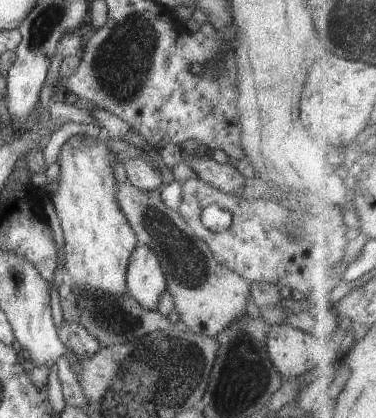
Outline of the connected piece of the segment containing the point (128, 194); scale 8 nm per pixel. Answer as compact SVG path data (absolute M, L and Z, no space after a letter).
M117 181L117 193L115 195L119 211L122 211L127 223L136 233L136 240L150 246L158 255L166 279L167 290L176 304L174 308L178 311L180 320L185 323L190 332L215 337L235 320L252 310L251 294L249 293L250 281L228 269L214 258L208 247L193 234L192 229L179 215L179 212L168 208L164 204L160 188L146 192L129 182Z

